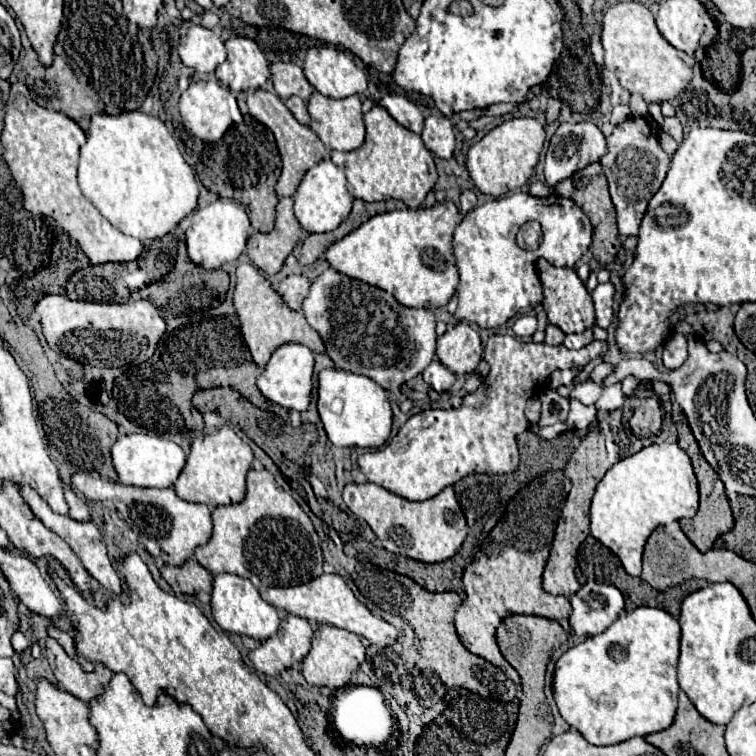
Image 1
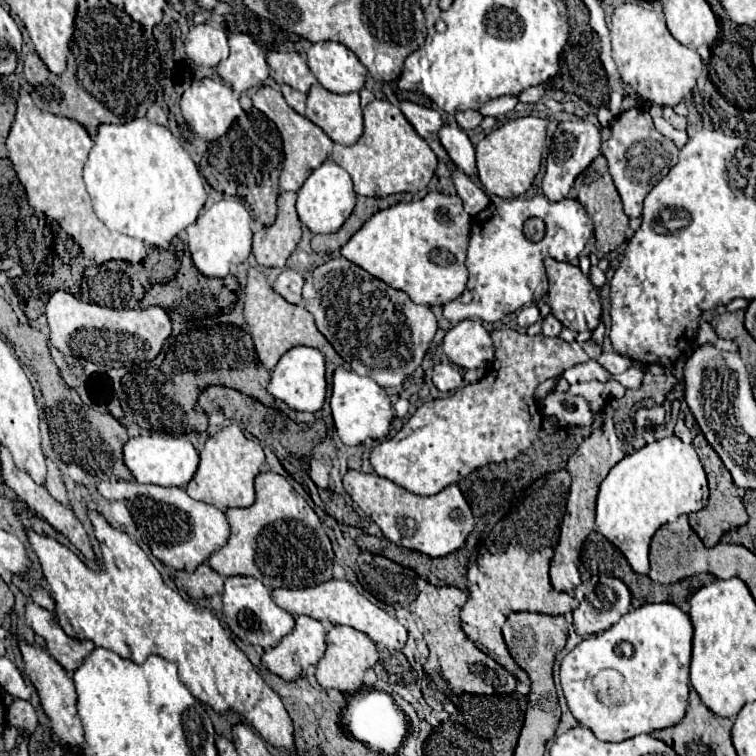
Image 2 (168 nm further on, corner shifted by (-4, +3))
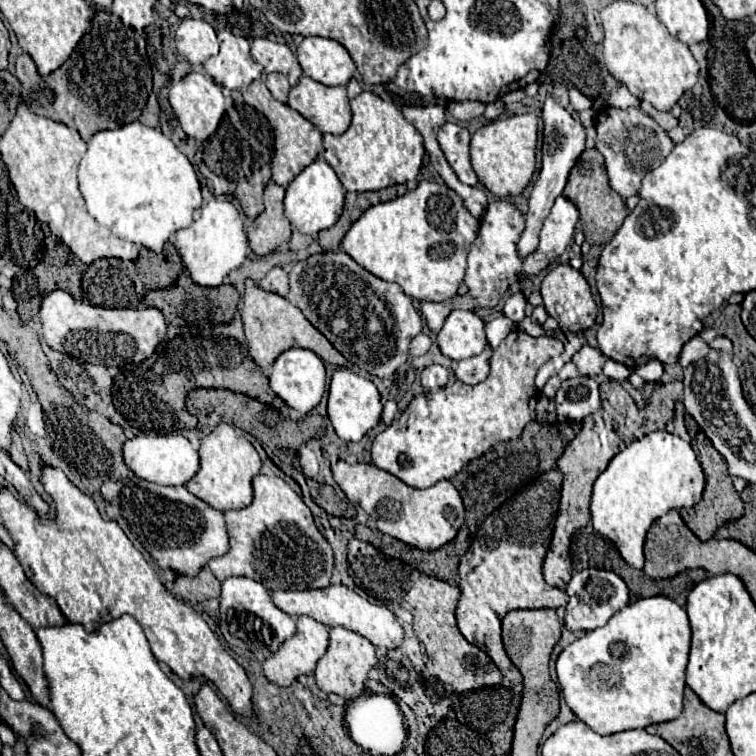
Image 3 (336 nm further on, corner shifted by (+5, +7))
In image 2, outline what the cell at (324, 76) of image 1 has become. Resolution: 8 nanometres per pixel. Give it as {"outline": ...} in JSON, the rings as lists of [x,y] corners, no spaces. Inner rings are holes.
{"outline":[[[336,41],[312,43],[308,49],[308,67],[318,83],[332,93],[360,91],[368,75],[358,57]]]}

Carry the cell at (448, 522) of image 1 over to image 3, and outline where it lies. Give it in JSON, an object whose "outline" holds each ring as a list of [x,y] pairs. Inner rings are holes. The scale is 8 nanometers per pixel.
{"outline":[[[337,461],[333,465],[333,479],[349,501],[359,501],[365,513],[375,519],[381,533],[387,533],[423,551],[435,551],[449,543],[457,535],[465,519],[463,501],[451,481],[439,481],[429,489],[413,489],[399,481],[395,475],[377,469],[375,465],[349,465],[345,461]]]}

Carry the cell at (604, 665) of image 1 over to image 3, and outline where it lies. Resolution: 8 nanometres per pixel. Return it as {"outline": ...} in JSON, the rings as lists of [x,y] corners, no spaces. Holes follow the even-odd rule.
{"outline":[[[663,595],[639,599],[617,611],[607,625],[589,631],[561,651],[561,655],[557,657],[557,679],[565,703],[577,719],[581,719],[599,735],[613,735],[627,729],[641,729],[653,723],[671,721],[683,711],[689,643],[691,629],[683,607]]]}

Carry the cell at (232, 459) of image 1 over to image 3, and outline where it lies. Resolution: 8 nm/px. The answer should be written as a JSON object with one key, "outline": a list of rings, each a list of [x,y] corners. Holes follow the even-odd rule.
{"outline":[[[221,423],[207,437],[201,439],[199,461],[201,461],[201,467],[197,475],[185,485],[187,491],[191,491],[201,501],[205,501],[207,505],[219,511],[241,509],[253,501],[251,479],[259,473],[261,459],[255,447],[241,433],[237,433],[233,425]]]}

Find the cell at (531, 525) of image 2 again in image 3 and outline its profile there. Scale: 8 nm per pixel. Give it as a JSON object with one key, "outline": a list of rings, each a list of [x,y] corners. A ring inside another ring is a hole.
{"outline":[[[559,469],[543,473],[521,489],[505,507],[495,509],[481,525],[469,551],[459,565],[461,599],[457,605],[457,625],[463,637],[485,651],[499,671],[511,681],[521,683],[519,669],[507,657],[501,643],[501,619],[513,609],[557,609],[567,605],[567,593],[545,583],[541,575],[543,559],[551,543],[553,525],[559,509],[563,475]]]}

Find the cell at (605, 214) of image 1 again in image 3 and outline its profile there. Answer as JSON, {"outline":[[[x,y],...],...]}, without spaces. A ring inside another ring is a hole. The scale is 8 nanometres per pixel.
{"outline":[[[585,149],[581,153],[581,159],[577,163],[577,167],[571,171],[569,175],[569,181],[565,185],[565,191],[563,191],[565,197],[569,197],[577,209],[579,209],[579,219],[581,219],[581,225],[583,227],[583,233],[585,233],[585,241],[589,245],[603,245],[607,243],[609,239],[605,237],[611,237],[623,223],[623,219],[627,217],[627,209],[625,209],[625,203],[623,199],[609,187],[607,183],[607,173],[605,173],[605,165],[603,165],[603,155],[597,151],[597,149]],[[585,161],[591,161],[591,173],[587,175],[583,169],[581,163]]]}

